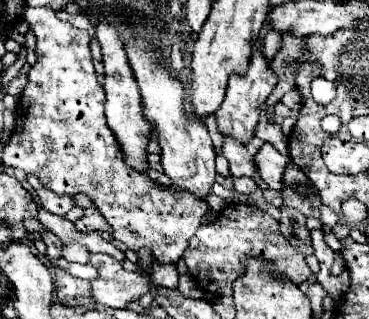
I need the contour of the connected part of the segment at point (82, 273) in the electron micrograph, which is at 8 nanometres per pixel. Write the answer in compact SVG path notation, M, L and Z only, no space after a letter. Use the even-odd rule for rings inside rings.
M64 258L54 262L58 268L62 268L64 272L68 272L74 278L84 278L84 280L94 280L98 276L98 270L92 264L70 264Z

